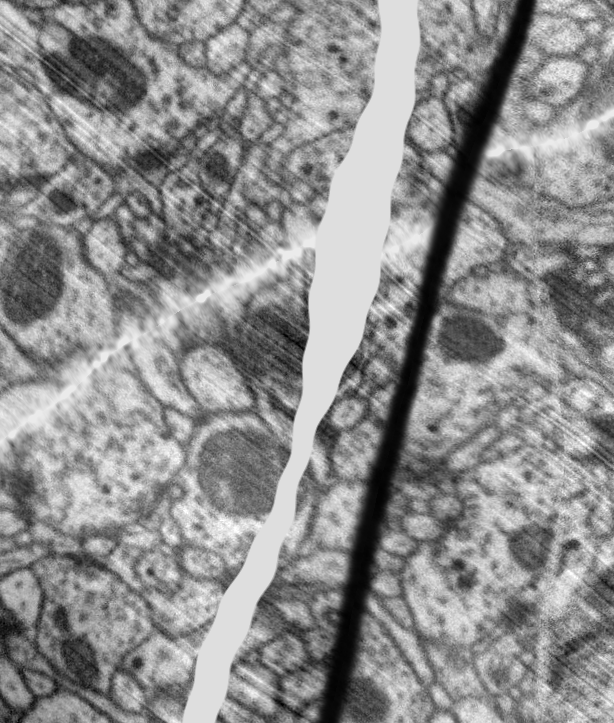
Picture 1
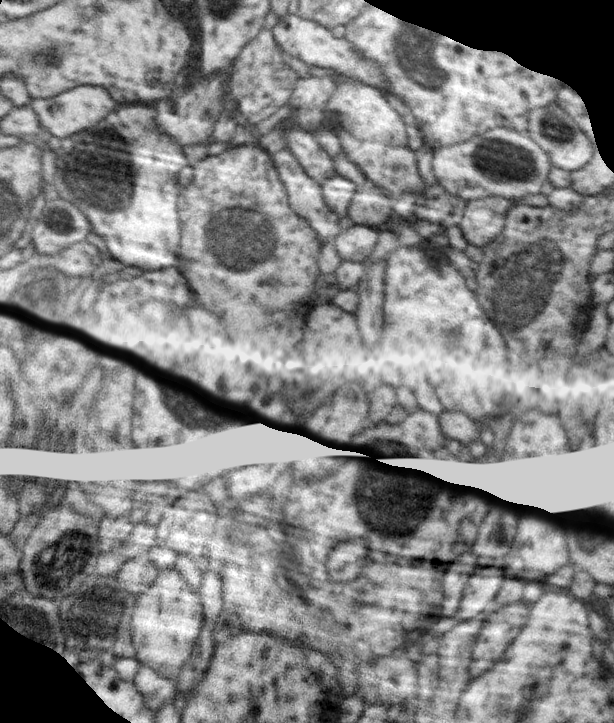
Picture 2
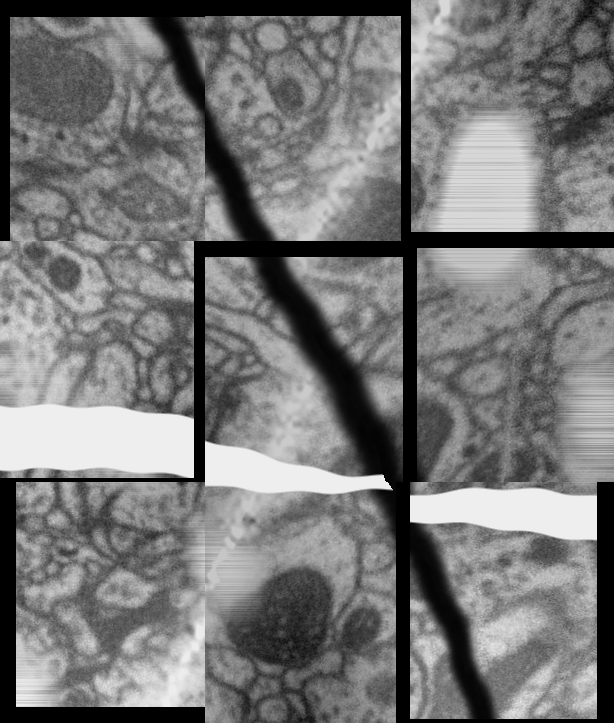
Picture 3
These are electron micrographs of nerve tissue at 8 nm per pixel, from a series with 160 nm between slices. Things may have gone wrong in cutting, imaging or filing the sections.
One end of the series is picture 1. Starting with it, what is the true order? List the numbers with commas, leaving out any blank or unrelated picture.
1, 2, 3

